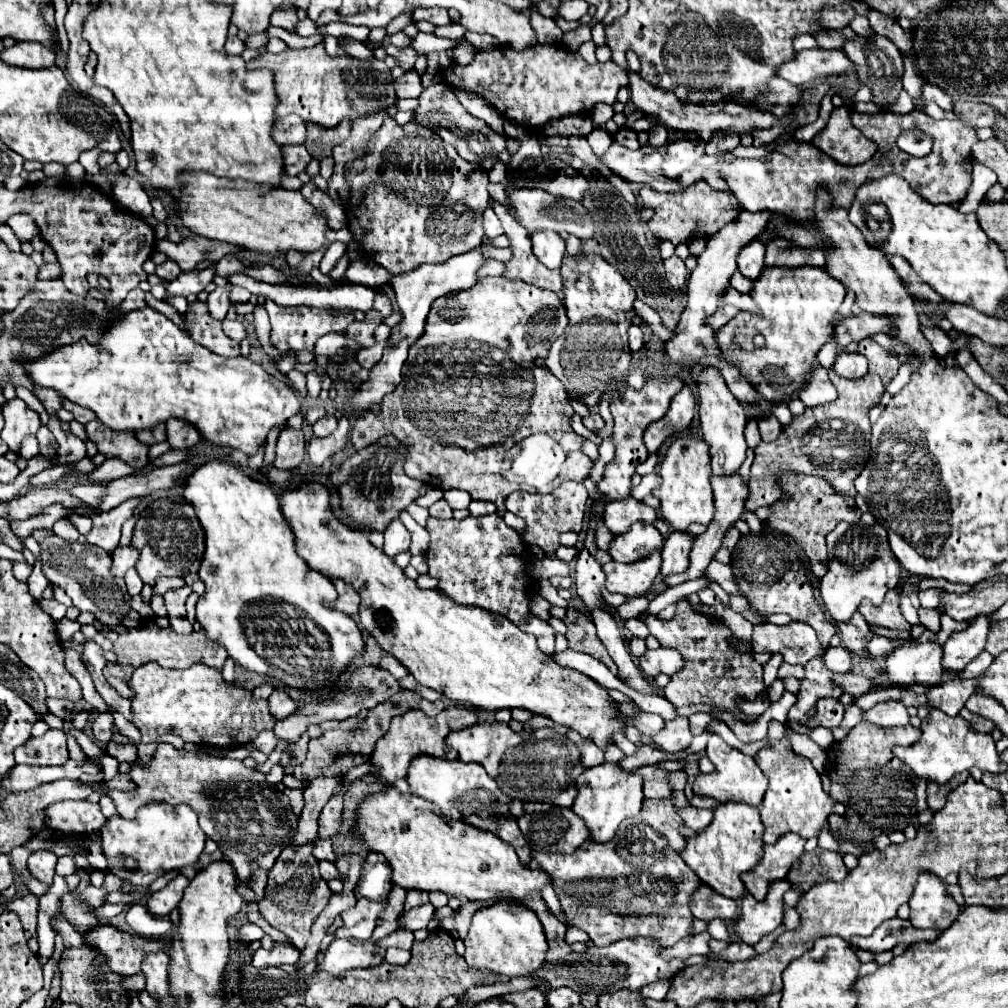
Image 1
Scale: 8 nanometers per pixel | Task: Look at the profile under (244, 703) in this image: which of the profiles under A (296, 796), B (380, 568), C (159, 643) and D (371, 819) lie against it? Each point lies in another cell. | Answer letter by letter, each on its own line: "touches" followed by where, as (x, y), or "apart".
A: apart
B: apart
C: touches (177, 668)
D: apart

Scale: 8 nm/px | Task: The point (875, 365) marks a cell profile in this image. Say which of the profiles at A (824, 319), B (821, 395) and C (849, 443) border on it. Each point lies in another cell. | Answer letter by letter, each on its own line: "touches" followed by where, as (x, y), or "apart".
A: apart
B: apart
C: touches (878, 376)

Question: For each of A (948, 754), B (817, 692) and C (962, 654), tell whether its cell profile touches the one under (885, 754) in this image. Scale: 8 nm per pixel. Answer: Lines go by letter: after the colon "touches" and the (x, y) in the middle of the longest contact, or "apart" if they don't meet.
A: touches (907, 745)
B: apart
C: apart

